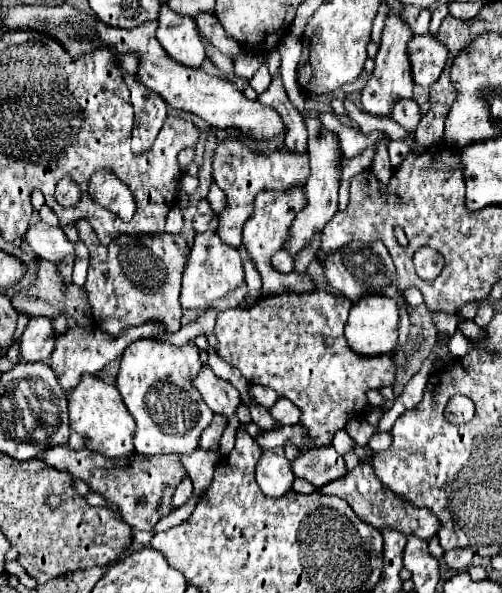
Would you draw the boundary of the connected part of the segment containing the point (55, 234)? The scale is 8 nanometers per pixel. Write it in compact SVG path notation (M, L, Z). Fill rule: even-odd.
M37 222L29 226L23 236L25 244L43 260L49 260L57 266L61 282L65 286L71 284L71 270L75 260L75 246L67 240L59 226L49 226L45 222Z

